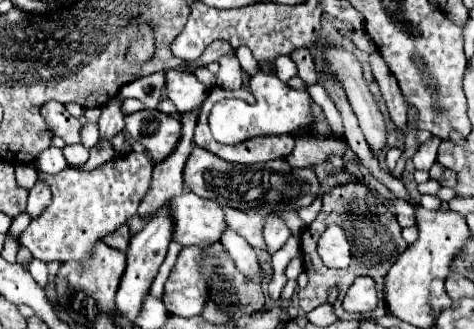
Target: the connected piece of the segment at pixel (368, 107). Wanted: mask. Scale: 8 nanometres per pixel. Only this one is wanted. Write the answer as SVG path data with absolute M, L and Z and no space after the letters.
M326 49L324 59L330 63L332 73L336 73L336 77L342 81L342 87L348 95L348 103L352 105L360 121L364 137L372 147L374 155L378 155L378 151L386 143L386 125L376 105L376 99L366 87L360 61L356 59L356 55L348 53L346 49Z

